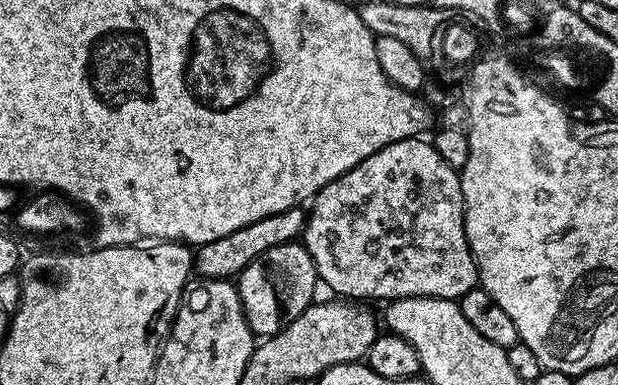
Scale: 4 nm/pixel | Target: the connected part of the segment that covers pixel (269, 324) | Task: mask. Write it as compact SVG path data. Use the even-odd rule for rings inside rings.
M301 241L268 248L264 256L252 260L248 268L237 275L236 285L242 301L242 311L250 331L255 336L279 334L288 322L296 320L315 301L314 289L319 289L320 279L316 264Z

